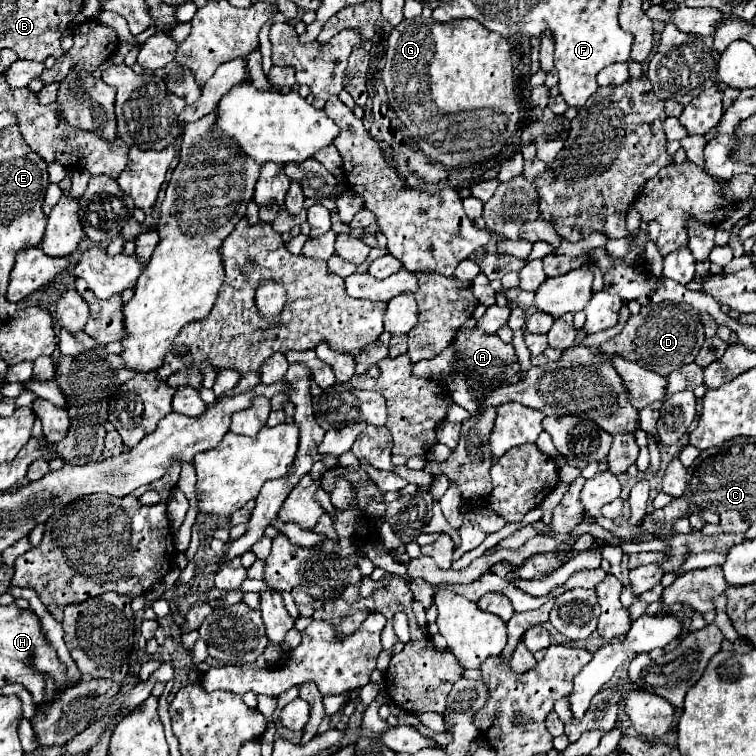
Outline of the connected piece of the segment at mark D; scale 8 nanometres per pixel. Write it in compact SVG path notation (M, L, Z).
M669 303L663 305L645 305L637 315L631 315L623 333L601 343L601 351L607 355L619 355L627 361L635 361L645 369L651 369L659 375L669 375L681 365L693 363L701 345L705 341L703 325L697 309L687 303Z

